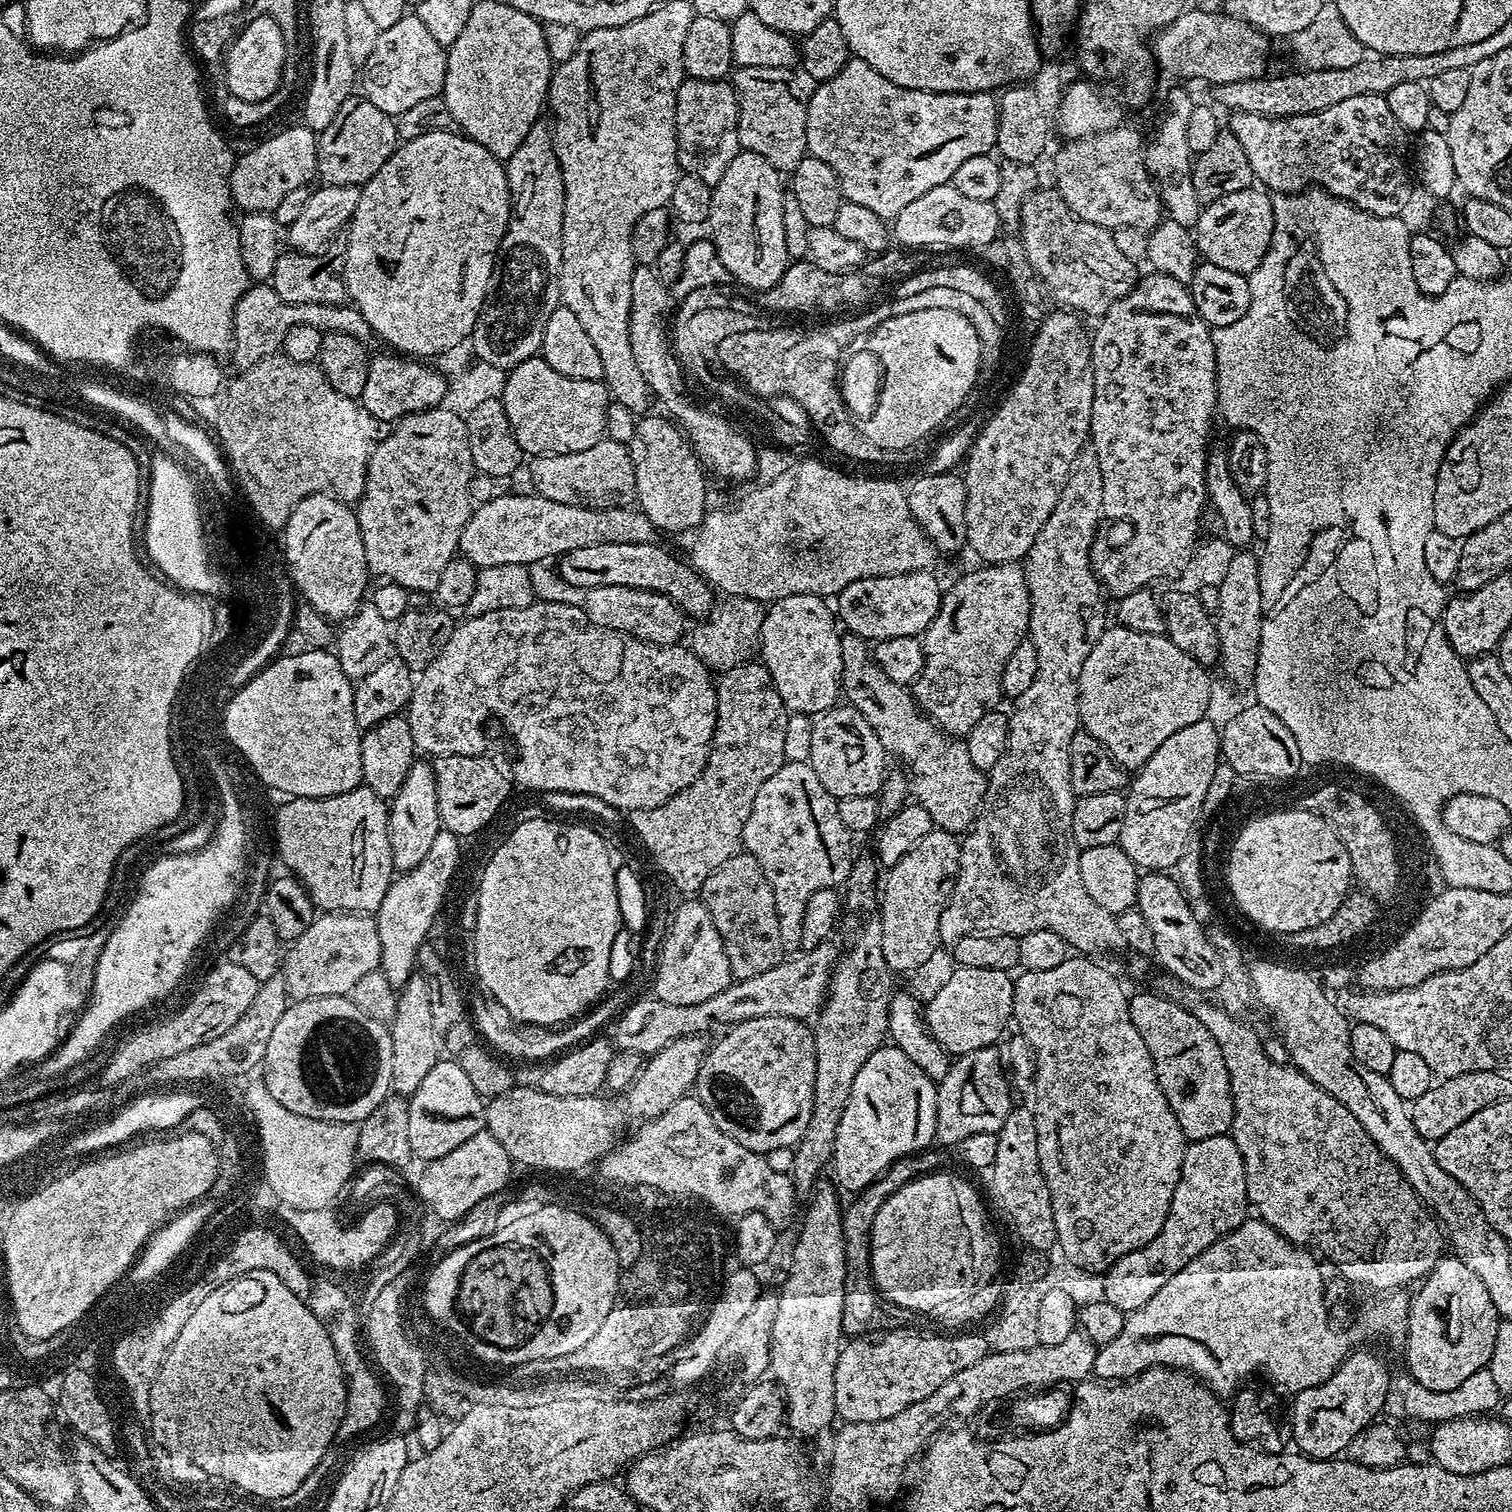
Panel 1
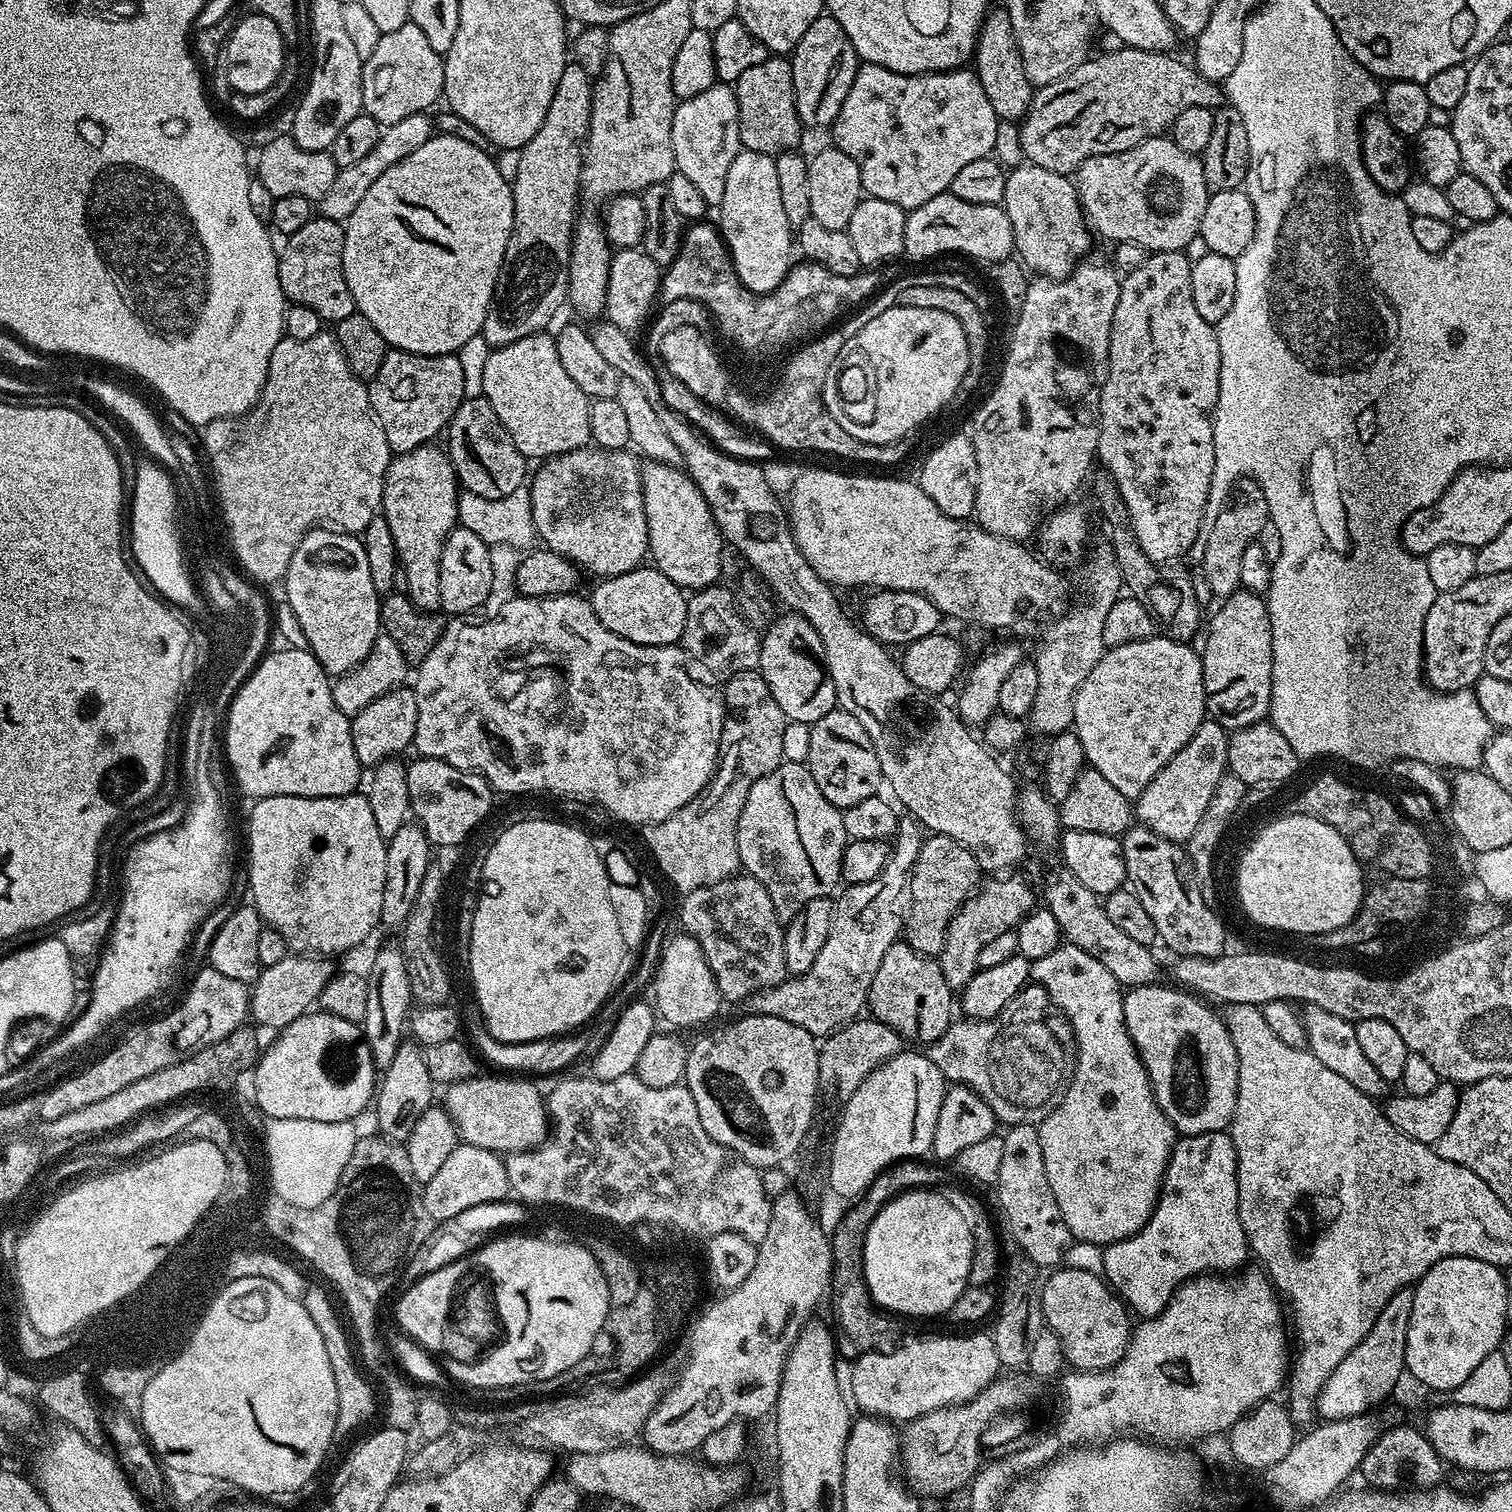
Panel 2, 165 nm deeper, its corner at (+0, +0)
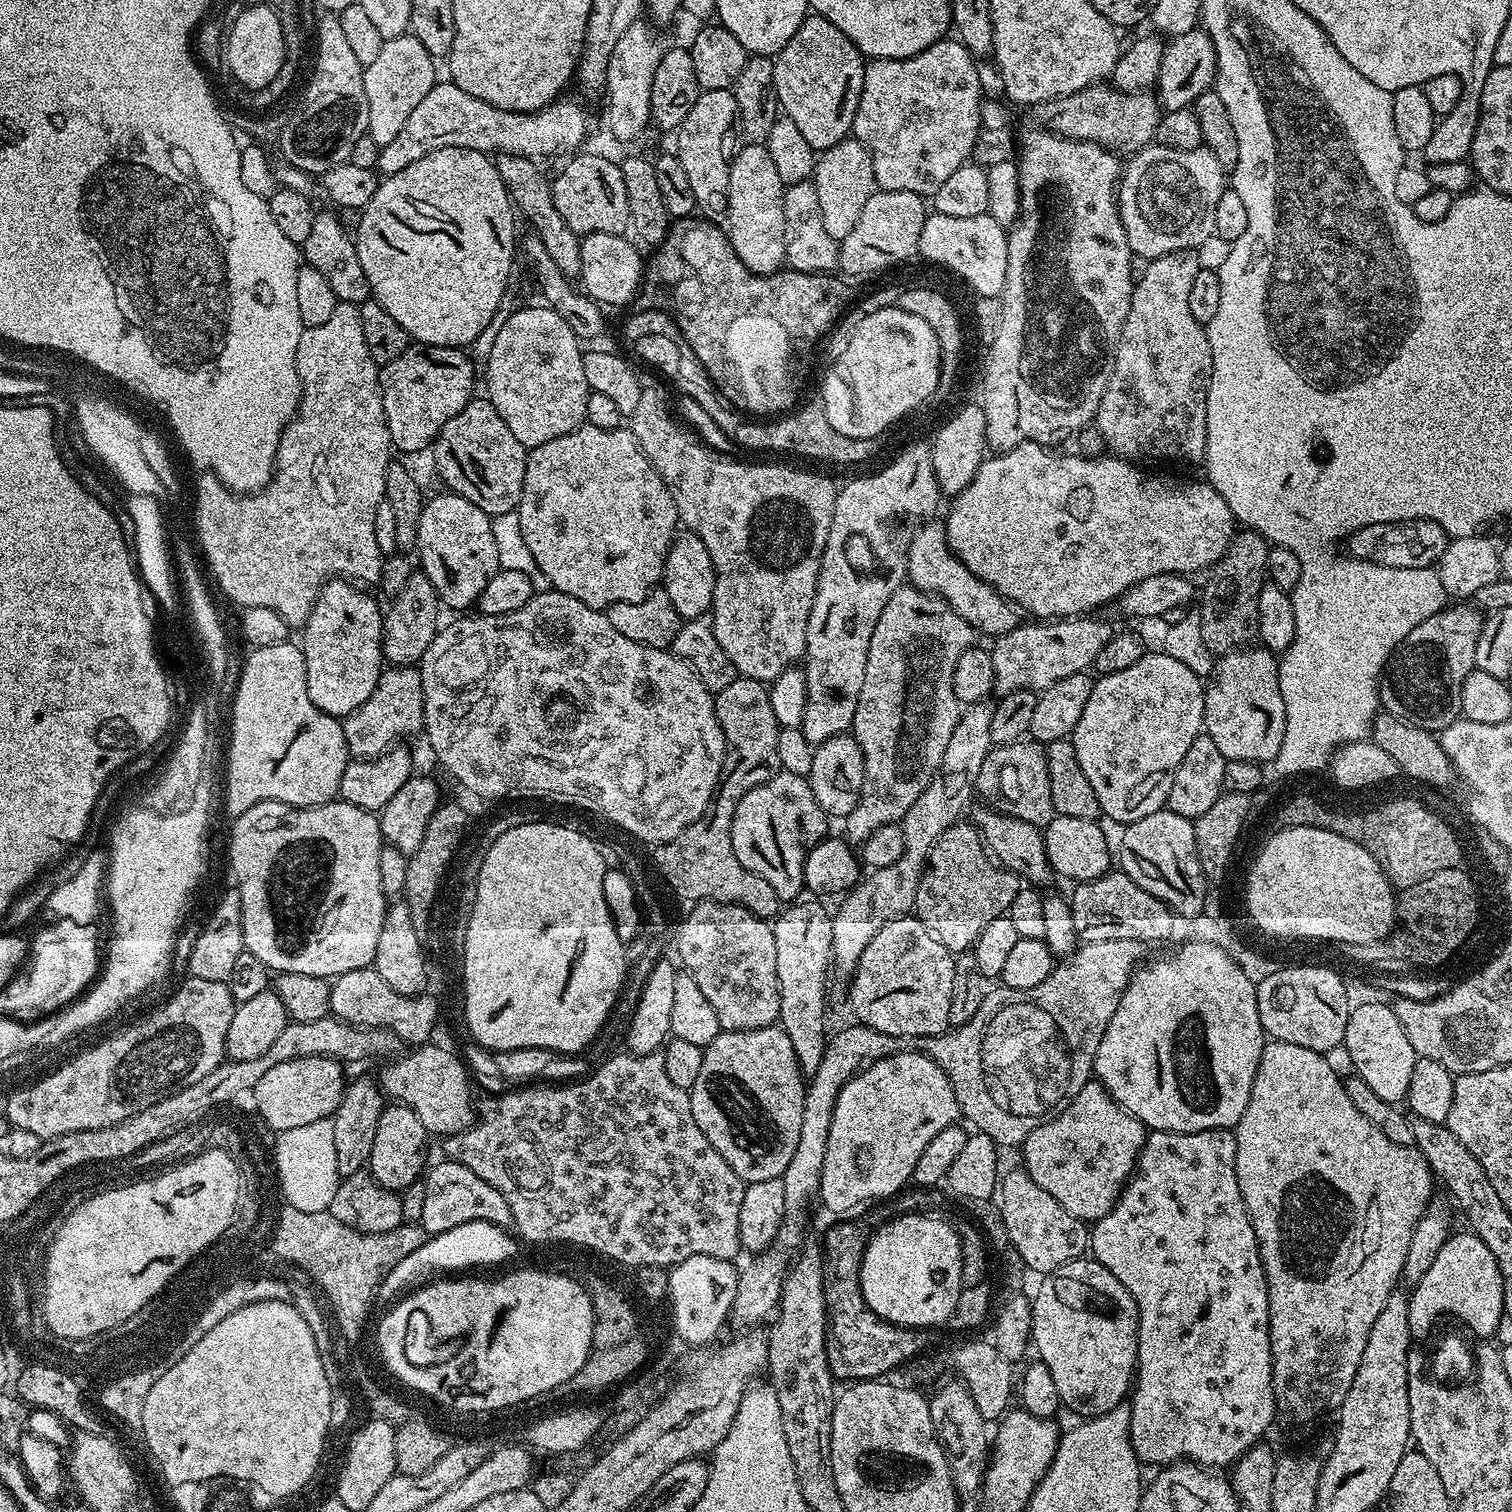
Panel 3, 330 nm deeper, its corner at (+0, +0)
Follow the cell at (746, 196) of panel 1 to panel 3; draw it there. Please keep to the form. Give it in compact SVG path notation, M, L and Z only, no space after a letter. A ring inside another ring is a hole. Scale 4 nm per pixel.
M745 143L733 155L728 187L726 231L738 258L751 272L771 276L785 267L786 214L784 213L785 185L778 178L778 169L764 144Z

